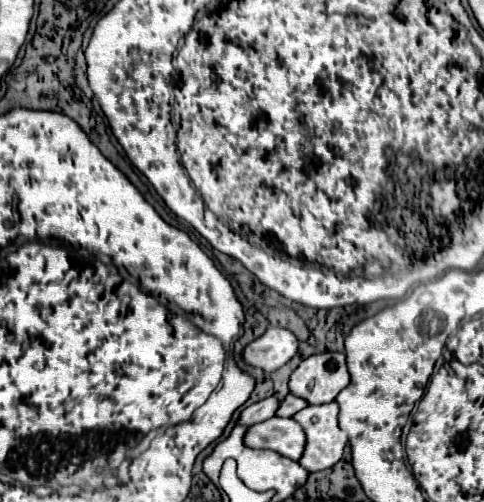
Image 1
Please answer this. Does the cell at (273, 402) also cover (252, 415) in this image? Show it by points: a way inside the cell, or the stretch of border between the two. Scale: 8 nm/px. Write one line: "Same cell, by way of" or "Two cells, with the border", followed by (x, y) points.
Same cell, by way of (257, 417)

